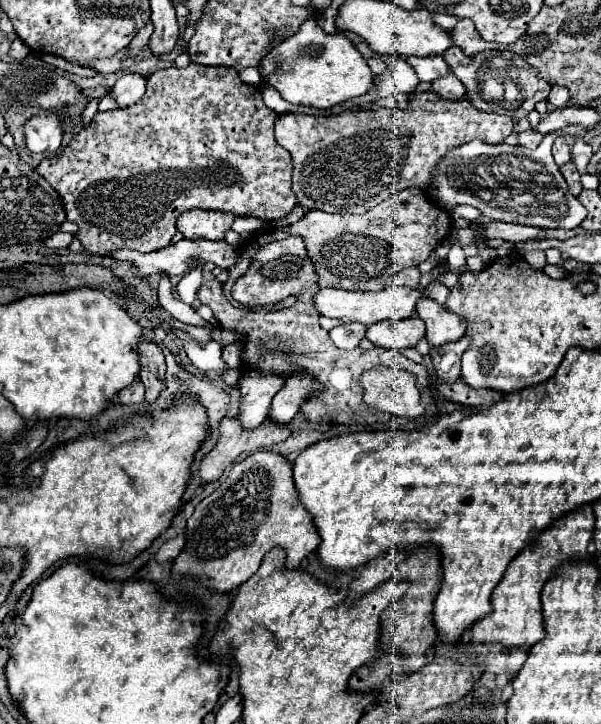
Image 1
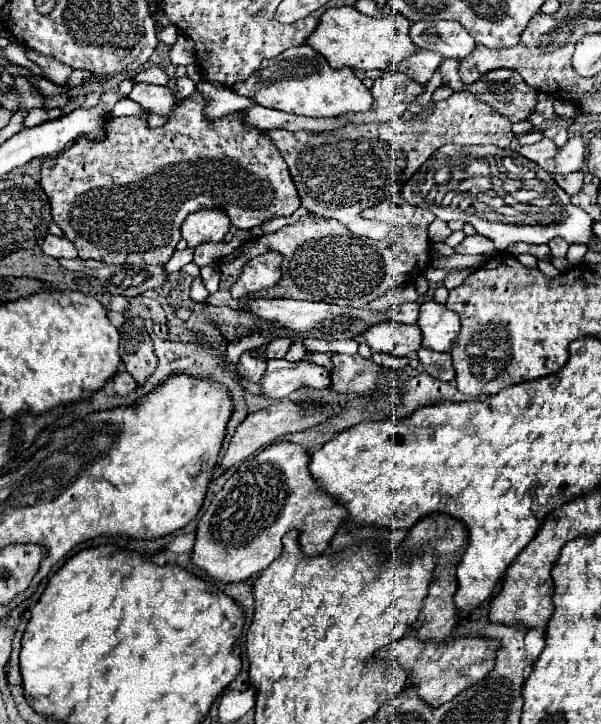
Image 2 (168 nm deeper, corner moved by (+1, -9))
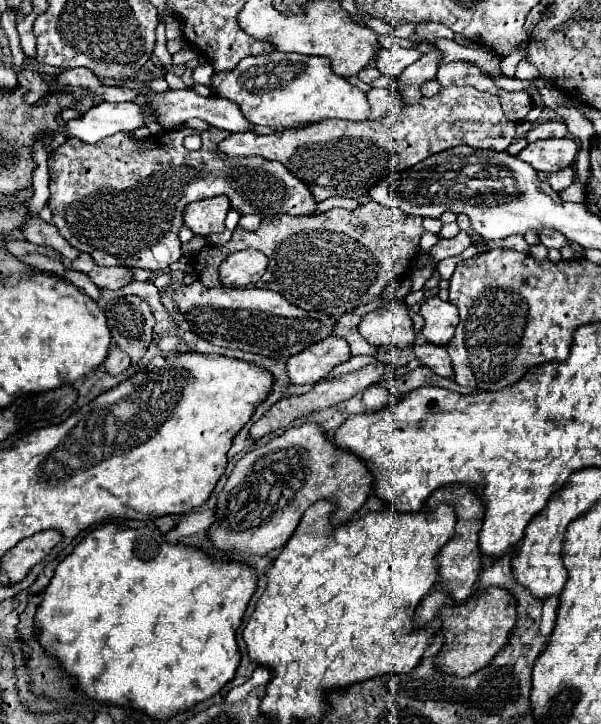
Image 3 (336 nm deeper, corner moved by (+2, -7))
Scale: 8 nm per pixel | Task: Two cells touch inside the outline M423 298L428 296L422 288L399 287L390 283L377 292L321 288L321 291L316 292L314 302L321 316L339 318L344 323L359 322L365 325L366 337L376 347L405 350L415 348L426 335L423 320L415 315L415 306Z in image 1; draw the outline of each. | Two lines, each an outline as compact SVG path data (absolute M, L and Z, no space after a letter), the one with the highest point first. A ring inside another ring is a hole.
M392 283L388 284L381 291L360 292L344 291L344 289L321 288L315 294L315 308L319 314L325 317L339 318L344 323L359 322L369 327L379 321L387 319L403 320L415 315L415 306L420 299L428 298L424 289L412 289L411 287L399 287Z
M416 315L403 320L379 321L366 331L367 339L376 347L393 350L415 348L425 335L424 322Z

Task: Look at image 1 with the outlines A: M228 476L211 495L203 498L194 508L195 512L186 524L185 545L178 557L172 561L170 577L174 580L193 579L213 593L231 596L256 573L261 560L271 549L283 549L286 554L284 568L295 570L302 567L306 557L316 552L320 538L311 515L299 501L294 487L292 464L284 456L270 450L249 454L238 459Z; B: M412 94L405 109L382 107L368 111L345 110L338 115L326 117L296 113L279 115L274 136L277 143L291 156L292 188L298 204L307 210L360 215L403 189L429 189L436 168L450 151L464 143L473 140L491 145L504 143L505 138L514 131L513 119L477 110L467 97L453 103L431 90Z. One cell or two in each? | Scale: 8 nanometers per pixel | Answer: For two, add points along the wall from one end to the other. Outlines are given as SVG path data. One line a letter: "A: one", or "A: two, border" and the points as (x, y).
A: one
B: one

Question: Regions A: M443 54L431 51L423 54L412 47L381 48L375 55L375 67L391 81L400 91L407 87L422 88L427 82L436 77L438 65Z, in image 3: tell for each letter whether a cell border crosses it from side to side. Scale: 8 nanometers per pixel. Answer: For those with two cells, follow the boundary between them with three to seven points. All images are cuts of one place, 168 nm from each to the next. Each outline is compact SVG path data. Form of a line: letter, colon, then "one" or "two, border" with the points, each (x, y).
A: two, border (423, 55), (405, 67), (393, 80)

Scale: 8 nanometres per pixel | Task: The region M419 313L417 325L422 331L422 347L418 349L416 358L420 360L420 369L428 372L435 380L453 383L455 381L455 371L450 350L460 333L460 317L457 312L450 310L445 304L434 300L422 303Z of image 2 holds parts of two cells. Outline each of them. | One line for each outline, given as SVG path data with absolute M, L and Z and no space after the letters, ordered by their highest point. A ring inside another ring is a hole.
M434 300L422 303L419 313L417 325L422 331L422 347L449 352L461 329L458 313Z
M420 347L416 353L421 370L428 372L435 380L441 382L455 381L453 361L449 352L435 352L433 349Z

